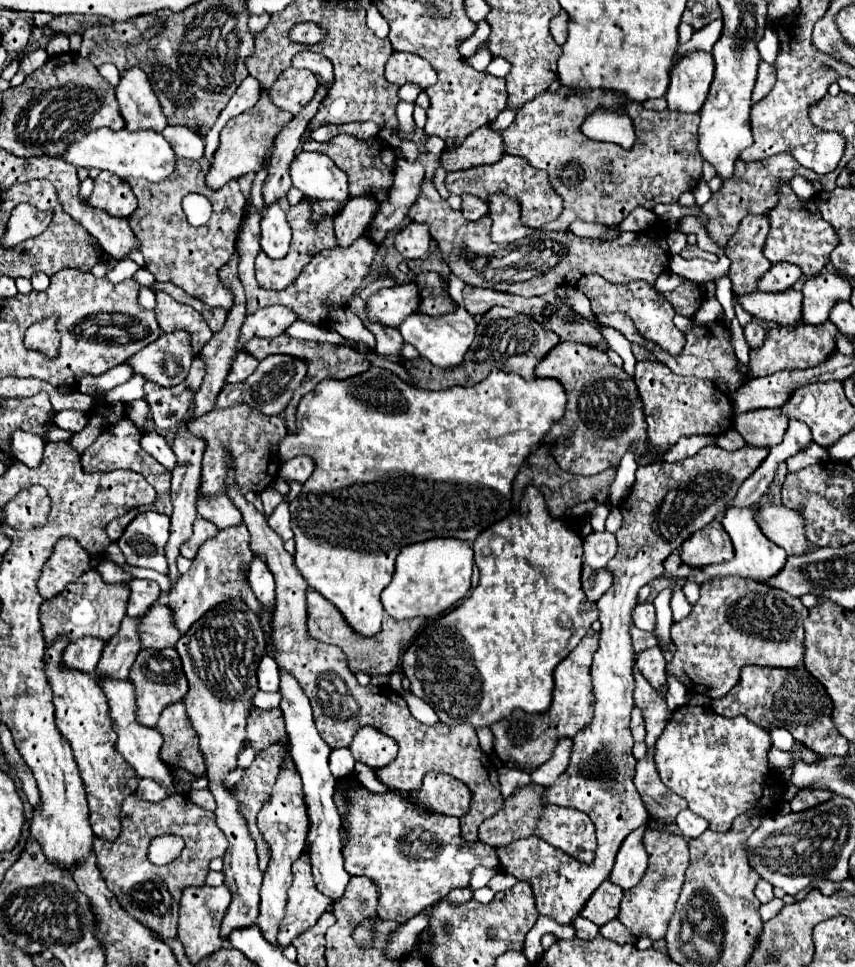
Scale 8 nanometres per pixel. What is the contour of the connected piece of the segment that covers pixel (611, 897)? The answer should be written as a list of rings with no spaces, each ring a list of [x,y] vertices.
[[[604,880],[596,888],[596,892],[592,894],[592,898],[584,906],[584,910],[580,912],[580,916],[594,922],[596,926],[602,926],[602,924],[614,920],[618,914],[622,894],[624,892],[618,886],[614,886],[610,880]]]

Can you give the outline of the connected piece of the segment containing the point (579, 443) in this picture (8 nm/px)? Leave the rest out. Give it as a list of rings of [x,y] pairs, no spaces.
[[[560,342],[536,366],[536,376],[562,382],[568,396],[564,418],[554,424],[560,428],[554,428],[544,436],[544,444],[554,444],[552,458],[562,470],[580,476],[594,476],[606,468],[616,468],[632,444],[636,446],[638,460],[652,452],[646,438],[648,424],[644,418],[644,404],[640,402],[634,378],[626,374],[624,368],[614,366],[606,352],[574,342]]]

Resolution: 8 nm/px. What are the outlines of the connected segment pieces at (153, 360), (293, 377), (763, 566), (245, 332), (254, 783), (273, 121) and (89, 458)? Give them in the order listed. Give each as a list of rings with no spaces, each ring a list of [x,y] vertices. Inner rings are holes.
[[[184,330],[162,334],[156,342],[136,352],[124,364],[132,368],[132,374],[144,376],[144,380],[158,386],[176,386],[186,380],[192,362],[190,336]]]
[[[266,356],[250,378],[246,378],[240,384],[226,384],[222,388],[222,392],[218,394],[216,406],[230,408],[236,404],[248,404],[250,408],[256,408],[266,416],[280,414],[288,406],[288,402],[292,400],[292,394],[300,386],[300,382],[304,380],[304,376],[306,376],[306,362],[304,360],[290,358],[290,356]]]
[[[740,508],[740,510],[728,510],[722,518],[722,526],[724,530],[730,534],[732,544],[734,544],[734,558],[730,562],[720,562],[720,564],[710,564],[706,568],[702,568],[702,572],[706,576],[740,576],[744,580],[756,580],[766,584],[772,576],[776,576],[782,568],[784,562],[788,558],[788,554],[784,554],[784,550],[780,550],[780,546],[772,544],[758,528],[756,520],[754,520],[756,508]]]
[[[268,306],[262,308],[250,316],[246,316],[244,326],[242,326],[242,336],[238,340],[238,348],[242,348],[242,344],[250,338],[256,336],[264,336],[264,338],[274,338],[278,334],[282,334],[292,322],[296,322],[296,314],[292,310],[288,310],[286,306]]]
[[[280,744],[268,746],[264,752],[260,752],[254,758],[252,766],[244,770],[242,780],[232,790],[232,794],[236,794],[236,800],[240,802],[240,814],[244,814],[244,818],[248,820],[248,830],[252,840],[256,842],[256,854],[258,854],[258,864],[262,872],[266,872],[270,850],[256,828],[256,814],[260,806],[264,806],[264,802],[270,798],[270,788],[274,786],[280,772],[282,754],[284,754],[284,746]]]
[[[266,90],[262,92],[258,104],[252,110],[246,110],[244,114],[232,118],[232,122],[228,122],[224,126],[224,130],[220,132],[220,146],[216,150],[216,156],[210,162],[210,170],[206,174],[206,186],[210,190],[220,190],[226,182],[240,178],[248,172],[258,172],[266,160],[266,152],[270,150],[274,136],[292,120],[292,114],[276,108]]]
[[[122,418],[120,422],[112,424],[108,430],[104,430],[98,440],[82,452],[82,468],[84,472],[110,472],[116,468],[128,468],[134,472],[140,472],[158,492],[156,504],[150,506],[150,510],[170,516],[172,514],[172,500],[170,500],[170,470],[166,470],[160,462],[156,462],[142,446],[140,446],[140,434],[142,430],[130,420]]]

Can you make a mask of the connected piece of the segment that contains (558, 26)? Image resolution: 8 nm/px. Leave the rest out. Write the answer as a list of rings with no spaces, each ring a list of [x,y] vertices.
[[[560,10],[560,14],[556,14],[556,18],[550,22],[550,32],[552,38],[556,40],[556,44],[564,44],[566,42],[566,34],[568,34],[568,14],[564,10]]]

